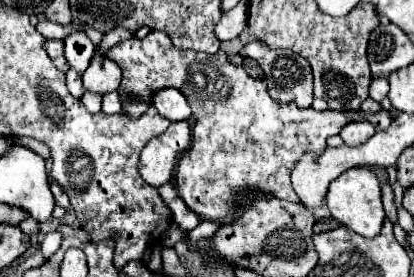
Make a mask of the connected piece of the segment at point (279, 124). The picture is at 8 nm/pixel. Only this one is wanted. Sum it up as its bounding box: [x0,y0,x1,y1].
[107,31,363,223]

